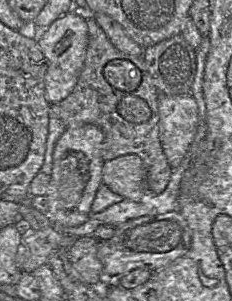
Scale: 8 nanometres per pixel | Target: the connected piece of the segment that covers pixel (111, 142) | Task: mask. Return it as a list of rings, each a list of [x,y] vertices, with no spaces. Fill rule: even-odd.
[[[94,18],[86,19],[88,45],[83,68],[71,93],[63,100],[49,106],[49,118],[59,119],[66,128],[77,128],[86,124],[98,126],[103,134],[101,156],[104,161],[126,154],[138,155],[147,171],[148,193],[161,193],[170,181],[172,168],[164,154],[160,140],[158,114],[159,92],[148,72],[142,72],[138,88],[126,92],[113,87],[103,74],[103,68],[110,60],[127,60],[110,42],[105,32]]]

